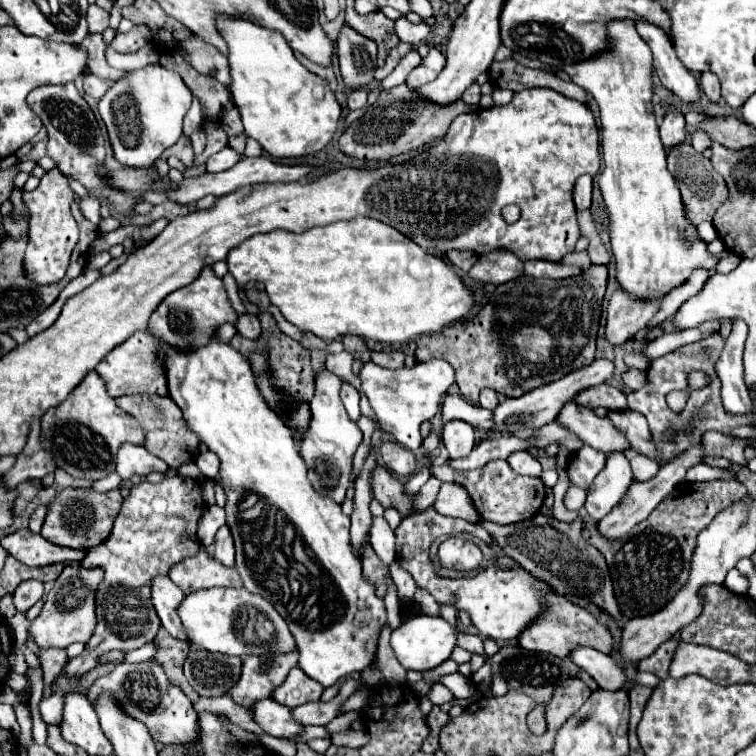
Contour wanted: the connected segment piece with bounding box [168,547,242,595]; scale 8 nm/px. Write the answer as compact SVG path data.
M200 547L198 555L176 563L168 577L184 591L184 595L210 587L242 587L236 567L224 567L216 559L208 557L206 547Z

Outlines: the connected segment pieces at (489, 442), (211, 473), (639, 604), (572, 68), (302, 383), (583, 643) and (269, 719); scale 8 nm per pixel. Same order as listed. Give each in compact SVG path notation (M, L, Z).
M486 437L472 449L472 453L468 457L464 457L464 459L448 459L448 463L456 471L470 471L470 469L484 467L488 461L494 461L494 459L508 459L510 453L514 453L518 449L526 449L526 447L528 447L526 439L518 439L518 437Z
M212 451L200 453L196 459L196 465L206 479L214 479L220 471L220 459L216 459L216 455L212 455Z
M708 481L708 483L680 483L668 499L662 499L658 507L650 513L644 523L638 523L624 539L604 539L596 531L596 521L584 517L582 537L594 545L610 567L614 593L620 605L620 611L626 619L652 615L660 611L688 581L690 575L690 557L696 547L698 533L712 523L712 519L728 509L734 501L744 497L746 487L740 481Z
M614 21L608 23L610 35L610 51L598 55L596 59L588 59L584 63L562 67L572 83L580 85L588 91L600 107L602 119L602 157L604 171L598 179L606 211L608 211L608 231L612 253L616 261L616 281L624 293L634 299L654 299L664 297L672 289L686 283L696 267L704 267L706 271L714 269L722 255L708 255L706 243L700 239L696 225L688 221L680 197L680 189L666 169L666 149L658 135L656 117L652 111L652 55L650 47L640 39L636 27L630 21Z
M272 321L272 324L263 324L261 326L262 333L260 339L256 341L250 341L246 337L242 337L240 333L236 333L230 341L230 345L244 353L246 359L250 359L252 351L264 351L264 355L268 355L268 371L264 375L264 379L258 379L256 377L256 385L260 389L260 393L264 395L264 399L270 403L270 409L282 417L282 421L286 423L286 427L294 433L294 441L296 445L300 443L302 435L298 433L298 427L292 427L292 423L288 423L288 413L290 413L290 405L296 405L296 403L308 403L314 395L314 375L312 375L312 367L310 367L310 353L306 347L302 347L300 343L296 343L294 339L286 337L282 331L280 331L278 325Z
M562 595L548 597L548 609L542 613L542 617L532 627L528 627L520 635L518 643L528 651L552 653L556 657L568 657L570 651L574 651L578 647L594 647L602 653L612 653L612 649L614 649L614 639L612 639L608 627L598 623L586 609L570 603Z
M274 699L258 701L250 709L250 713L254 715L256 723L272 737L294 739L294 737L300 737L304 733L304 725L294 721L290 709L280 705L280 703L274 703Z

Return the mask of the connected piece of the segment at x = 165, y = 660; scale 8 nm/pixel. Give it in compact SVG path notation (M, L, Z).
M162 627L160 633L156 635L156 643L158 643L158 653L156 653L154 661L158 661L158 663L164 667L168 679L170 679L172 683L180 685L182 691L188 695L188 699L190 699L192 703L198 701L196 691L192 691L192 687L188 685L188 681L186 681L184 675L182 675L182 663L184 663L184 659L186 659L188 649L190 649L188 643L174 639L172 635L168 635L168 631L166 631L164 627Z

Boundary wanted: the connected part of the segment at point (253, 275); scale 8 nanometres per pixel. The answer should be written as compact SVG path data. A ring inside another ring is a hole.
M370 217L334 221L330 225L312 227L300 235L288 231L254 235L252 239L246 239L234 247L228 253L226 263L240 289L246 289L250 281L260 283L270 303L280 309L288 323L324 341L332 341L342 335L358 335L394 345L442 331L446 325L462 319L474 307L472 291L456 277L444 259L426 253L394 227Z

